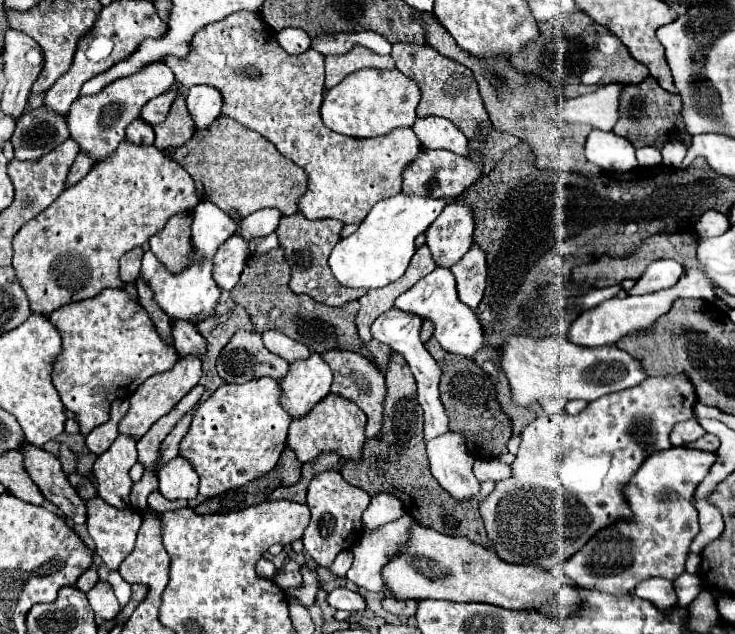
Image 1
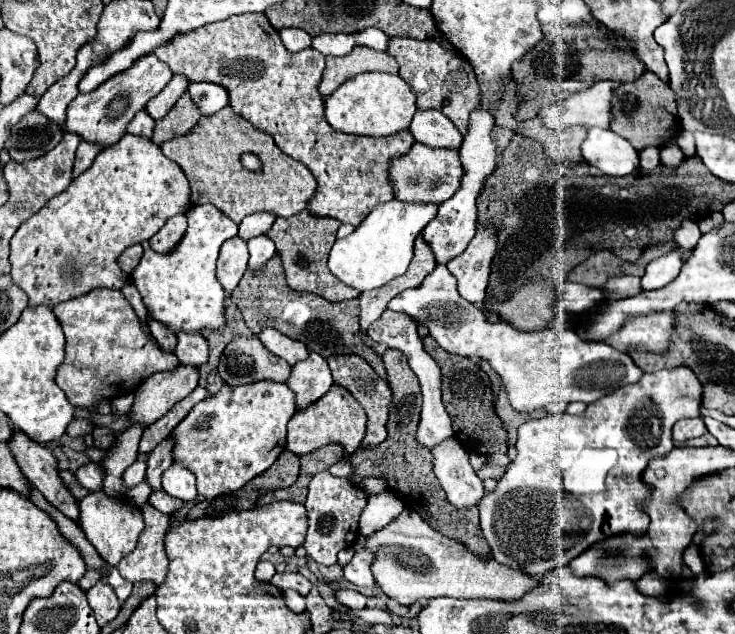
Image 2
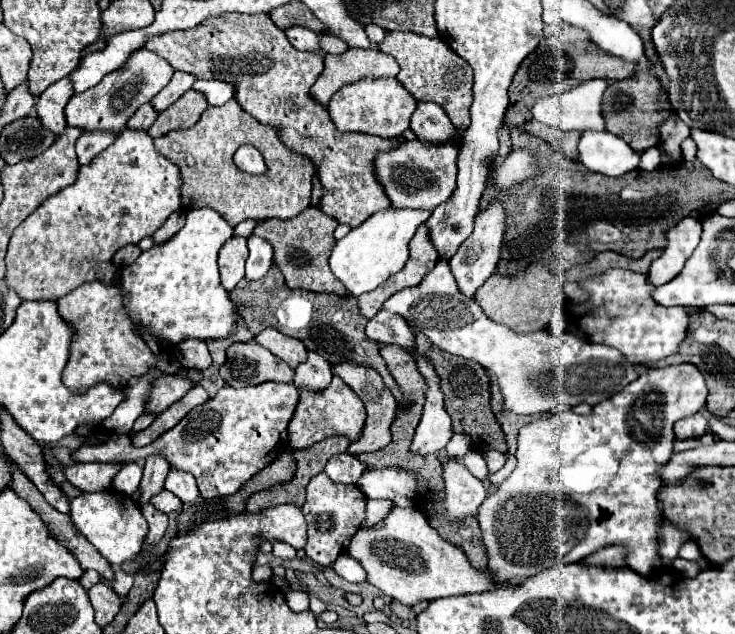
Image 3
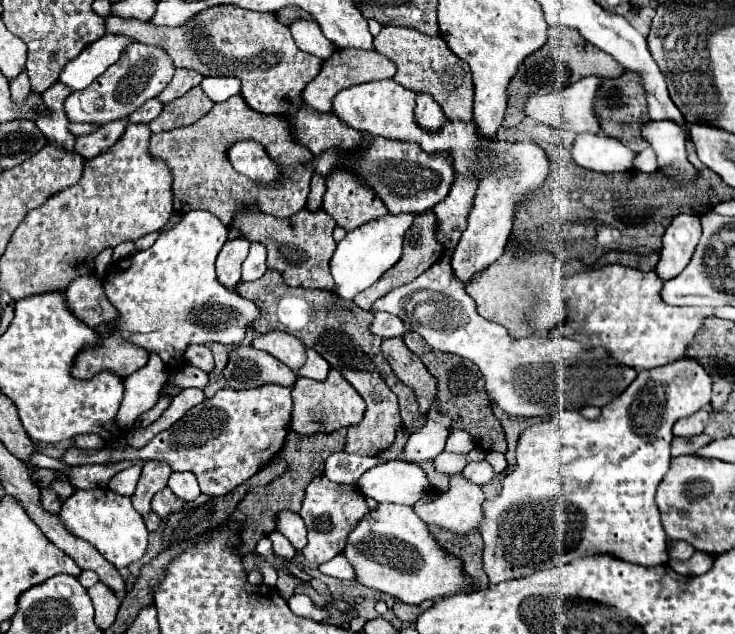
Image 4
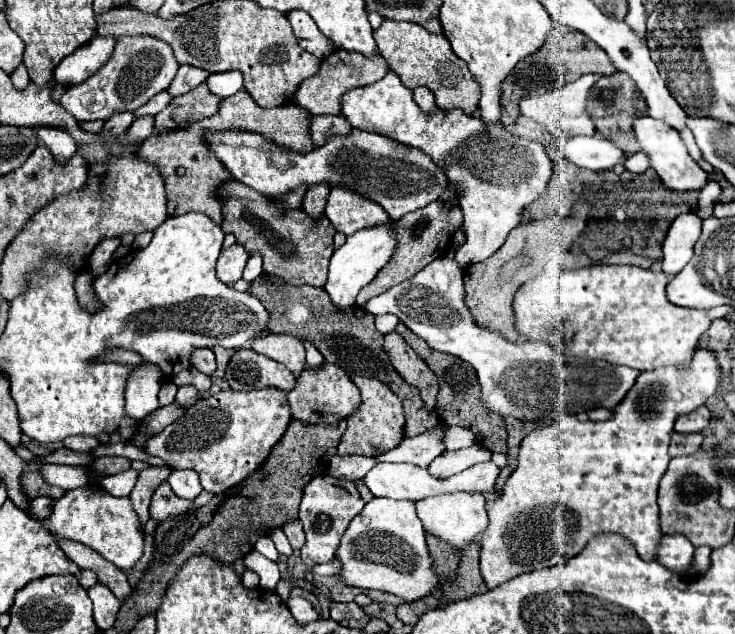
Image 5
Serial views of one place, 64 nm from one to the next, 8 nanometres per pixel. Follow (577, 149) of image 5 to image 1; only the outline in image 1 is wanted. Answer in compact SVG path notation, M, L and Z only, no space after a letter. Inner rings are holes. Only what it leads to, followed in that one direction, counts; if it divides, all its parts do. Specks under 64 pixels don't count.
M592 130L584 144L586 158L606 172L630 172L636 168L634 146L614 132Z

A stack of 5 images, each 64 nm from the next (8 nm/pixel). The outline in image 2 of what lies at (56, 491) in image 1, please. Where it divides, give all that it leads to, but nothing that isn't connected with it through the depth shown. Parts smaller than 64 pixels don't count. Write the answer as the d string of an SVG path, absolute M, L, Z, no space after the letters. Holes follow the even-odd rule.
M16 430L16 434L12 434L12 442L8 442L8 448L16 458L16 464L20 466L20 470L30 480L30 484L36 490L40 490L44 498L52 506L56 506L62 514L76 520L78 504L74 496L68 492L68 488L64 488L58 476L56 458L52 456L52 452L46 446L32 442L22 430Z

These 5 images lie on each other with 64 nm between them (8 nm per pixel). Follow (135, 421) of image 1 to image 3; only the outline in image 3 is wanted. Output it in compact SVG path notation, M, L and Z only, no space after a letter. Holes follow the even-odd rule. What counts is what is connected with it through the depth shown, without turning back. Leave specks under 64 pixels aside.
M162 374L152 386L152 394L150 394L146 410L160 414L178 398L182 398L190 388L192 388L192 382L186 378L176 376L176 374Z

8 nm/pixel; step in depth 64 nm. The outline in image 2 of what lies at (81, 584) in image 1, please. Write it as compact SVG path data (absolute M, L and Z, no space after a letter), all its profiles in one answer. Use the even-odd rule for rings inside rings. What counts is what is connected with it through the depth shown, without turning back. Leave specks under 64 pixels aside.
M86 570L86 574L80 578L78 586L80 586L82 590L90 590L98 580L100 580L100 572L98 572L98 570Z

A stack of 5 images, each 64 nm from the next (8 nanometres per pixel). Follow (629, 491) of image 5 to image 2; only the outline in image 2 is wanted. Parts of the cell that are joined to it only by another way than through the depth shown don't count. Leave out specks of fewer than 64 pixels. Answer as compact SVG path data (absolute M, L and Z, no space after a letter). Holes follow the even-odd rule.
M678 366L678 368L664 368L664 370L658 370L658 372L652 372L652 374L644 374L640 378L640 382L618 388L616 392L600 398L596 404L590 404L586 408L586 412L580 414L580 416L572 416L572 414L564 412L564 414L554 414L554 416L546 416L546 418L538 418L538 420L530 420L530 422L522 424L518 428L518 442L516 442L518 456L516 456L516 460L506 470L506 474L498 480L496 490L486 494L478 504L480 528L482 528L482 534L484 534L486 542L490 544L492 558L500 564L506 564L506 566L514 568L514 570L524 570L526 574L542 576L548 570L570 564L576 556L580 556L584 550L588 550L588 546L592 546L596 542L602 542L604 538L610 538L610 536L616 536L616 534L644 534L644 530L648 530L648 526L650 526L650 518L648 518L644 506L650 502L652 488L648 484L644 484L642 472L646 470L646 466L652 460L664 458L674 448L672 426L682 418L696 418L700 414L700 406L702 406L700 380L696 380L696 374L688 366Z

